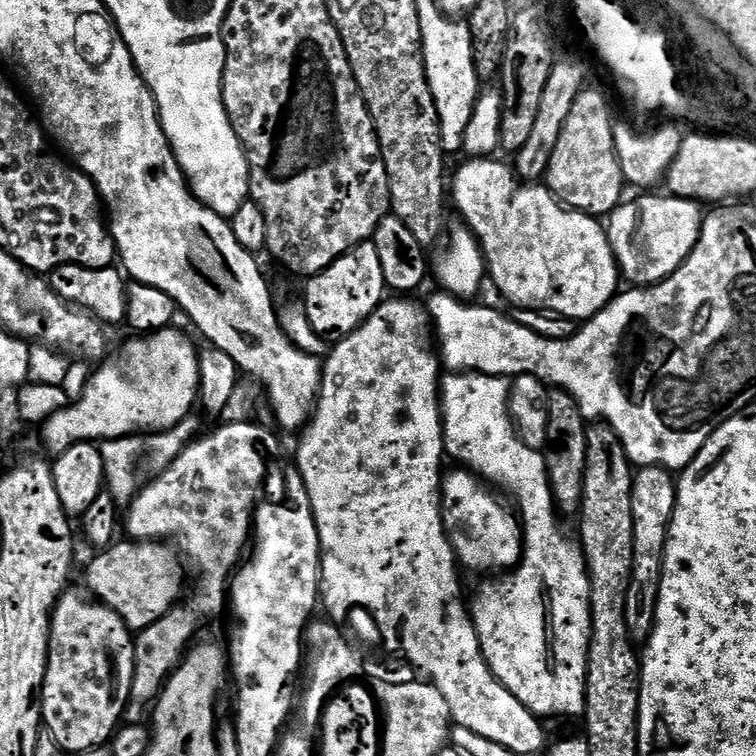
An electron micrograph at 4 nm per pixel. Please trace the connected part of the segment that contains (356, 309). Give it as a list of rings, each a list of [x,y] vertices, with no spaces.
[[[375,243],[359,244],[354,246],[342,258],[338,258],[326,270],[307,277],[303,281],[304,300],[302,306],[306,310],[306,318],[310,318],[310,326],[315,330],[316,335],[324,337],[325,341],[335,342],[344,336],[349,336],[370,314],[374,314],[377,306],[384,303],[386,299],[386,285],[382,278],[382,262],[378,259],[378,250]]]

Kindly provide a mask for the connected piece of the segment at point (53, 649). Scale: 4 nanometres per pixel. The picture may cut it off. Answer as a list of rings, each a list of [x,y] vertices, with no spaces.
[[[65,591],[52,610],[52,624],[48,628],[48,661],[44,685],[40,691],[43,727],[47,735],[52,736],[54,742],[58,742],[58,746],[62,746],[68,754],[88,754],[92,749],[105,747],[111,741],[112,735],[125,719],[126,709],[132,699],[134,678],[136,641],[133,633],[124,625],[117,612],[111,612],[105,604],[81,592]]]

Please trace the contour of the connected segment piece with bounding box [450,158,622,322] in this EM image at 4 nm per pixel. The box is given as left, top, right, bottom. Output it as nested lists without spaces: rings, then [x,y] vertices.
[[[472,158],[467,161],[456,173],[450,176],[450,200],[456,203],[456,208],[460,211],[460,216],[467,228],[472,231],[472,235],[480,241],[480,249],[484,252],[484,262],[487,275],[490,277],[490,284],[493,284],[506,299],[516,308],[533,308],[539,312],[553,312],[562,314],[566,318],[583,322],[592,319],[599,314],[606,305],[618,294],[618,289],[622,284],[620,268],[616,265],[616,259],[612,253],[612,247],[608,241],[608,234],[605,225],[595,216],[588,216],[585,212],[573,212],[564,207],[547,187],[544,186],[520,186],[516,193],[512,193],[512,180],[514,172],[511,167],[499,164],[496,158]]]

